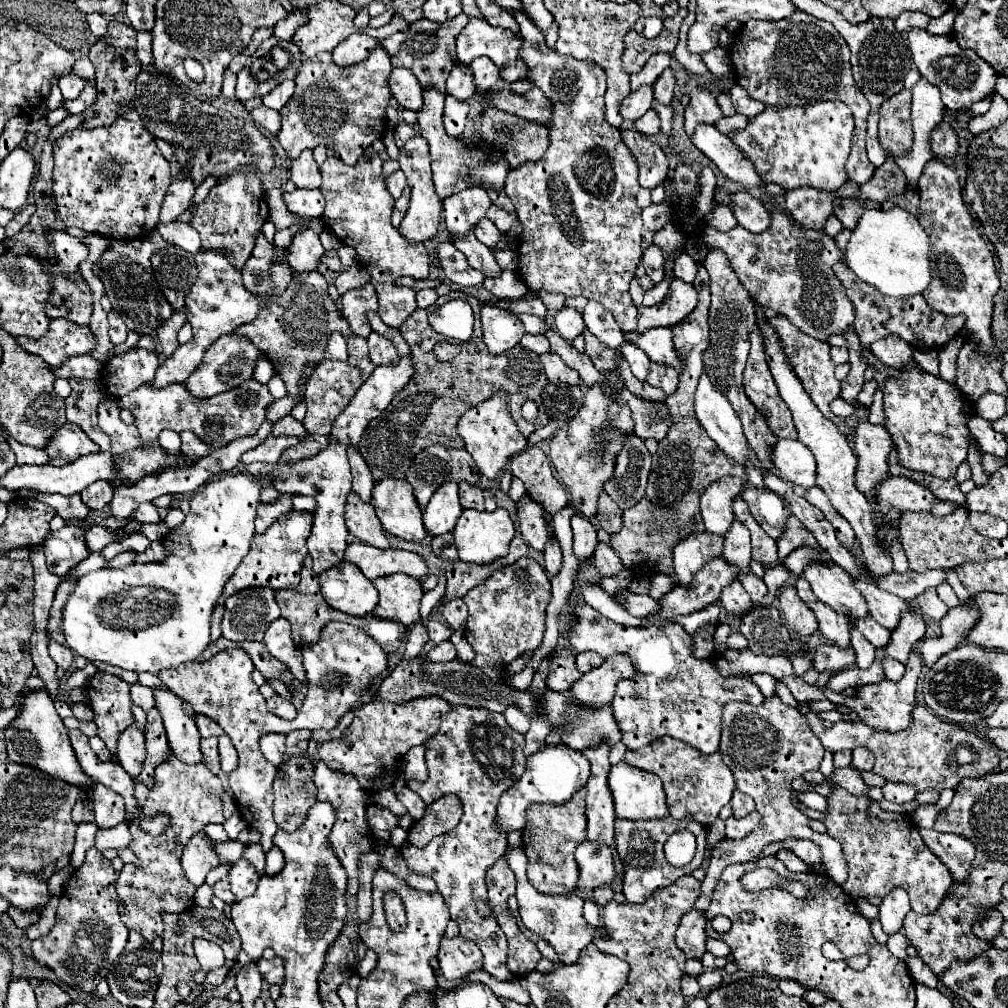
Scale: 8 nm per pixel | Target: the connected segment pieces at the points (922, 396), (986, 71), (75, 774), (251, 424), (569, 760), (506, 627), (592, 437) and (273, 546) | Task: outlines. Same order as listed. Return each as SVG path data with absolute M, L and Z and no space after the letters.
M903 368L899 372L901 376L889 378L883 388L885 428L893 438L899 464L937 478L955 478L959 464L967 458L967 420L971 416L967 398L957 386L921 368Z
M913 28L907 36L911 58L921 72L921 76L939 88L941 100L947 110L955 112L963 106L971 106L983 98L987 98L995 90L997 72L993 68L987 68L987 62L979 58L973 50L963 50L959 44L955 44L953 36L931 36L927 30Z
M31 690L23 694L21 700L21 712L19 716L5 728L5 744L7 744L7 754L11 762L25 764L39 768L55 778L67 780L69 784L75 784L83 790L91 790L93 782L91 778L81 770L75 752L71 748L67 728L63 726L63 720L53 708L53 700L45 690Z
M253 378L245 380L235 390L227 390L227 392L217 394L207 400L199 400L199 398L191 396L183 384L171 384L163 390L155 390L151 386L139 386L137 390L119 398L119 406L127 408L133 414L141 440L157 442L157 436L163 428L171 428L175 432L191 430L213 450L227 446L235 438L253 436L265 420L265 410L273 402L275 402L275 398L269 394L267 386L259 384Z
M563 744L557 746L545 746L541 750L537 750L535 754L531 754L527 758L527 768L523 772L523 776L513 784L513 788L509 788L499 802L497 808L497 824L503 832L511 832L517 828L522 830L526 824L527 808L533 802L551 802L551 804L563 804L567 802L579 788L583 788L587 784L591 776L591 768L587 758L581 752L575 752Z
M521 558L515 564L491 572L491 576L481 586L469 590L463 600L469 606L465 638L477 654L471 664L499 682L511 660L533 652L541 644L545 608L551 600L551 582L533 558Z
M599 386L589 388L585 394L585 402L577 416L569 422L563 432L557 432L551 440L551 462L557 468L563 484L571 494L571 502L567 508L559 510L553 516L555 538L561 544L561 550L571 550L571 528L569 520L575 514L595 516L597 498L603 492L603 484L613 476L615 456L623 448L623 438L633 434L633 422L629 416L629 408L625 404L611 404L611 400L601 392Z
M291 510L279 520L275 520L263 534L255 534L249 554L243 558L239 568L233 572L231 580L227 580L221 600L245 588L273 588L275 592L295 588L299 584L299 572L303 566L303 558L307 556L305 542L311 532L311 522L313 522L313 516L309 512Z

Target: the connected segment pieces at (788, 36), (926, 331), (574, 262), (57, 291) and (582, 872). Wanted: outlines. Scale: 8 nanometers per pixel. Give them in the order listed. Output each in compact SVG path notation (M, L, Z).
M801 10L791 14L787 20L779 22L749 20L737 32L737 38L729 54L737 74L737 82L749 92L751 98L761 100L763 104L809 106L821 100L845 102L855 118L851 154L847 160L849 180L857 184L865 184L867 180L871 180L875 166L867 160L865 154L865 128L869 104L861 90L855 86L849 64L849 46L833 24L817 20Z
M837 262L833 268L835 276L841 280L841 284L847 290L847 298L855 306L855 332L863 344L863 348L871 346L875 340L881 340L889 334L901 336L907 344L915 348L941 348L947 344L947 340L953 340L965 326L965 316L945 316L941 312L935 312L929 308L925 298L919 296L907 296L899 300L891 300L883 294L879 294L875 288L871 288L867 282L859 280L845 262Z
M513 12L521 34L523 48L521 56L527 64L527 78L551 100L553 116L549 124L549 150L543 160L527 162L507 174L505 192L515 204L517 218L523 224L523 236L519 236L519 276L529 290L561 292L565 296L585 296L605 304L623 332L637 330L637 308L629 296L629 282L635 276L635 268L641 260L641 210L635 204L639 192L637 162L629 148L621 140L621 132L607 124L603 114L605 94L605 72L591 60L575 60L561 56L555 48L545 44L543 34L531 20Z
M79 272L55 274L51 300L45 304L49 318L67 318L73 324L87 326L91 318L91 290Z
M585 840L577 846L575 858L579 864L577 894L581 898L591 898L597 886L613 882L613 852L607 844Z

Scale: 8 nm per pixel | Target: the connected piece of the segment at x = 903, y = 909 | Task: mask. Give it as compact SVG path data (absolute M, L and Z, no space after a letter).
M903 888L891 890L879 904L879 922L885 934L895 934L903 926L903 918L909 912L909 896Z

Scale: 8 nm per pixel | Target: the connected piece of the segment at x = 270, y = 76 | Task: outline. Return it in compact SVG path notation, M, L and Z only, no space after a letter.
M265 40L237 74L237 100L243 104L255 96L263 98L285 78L295 78L299 64L299 48L293 42Z

